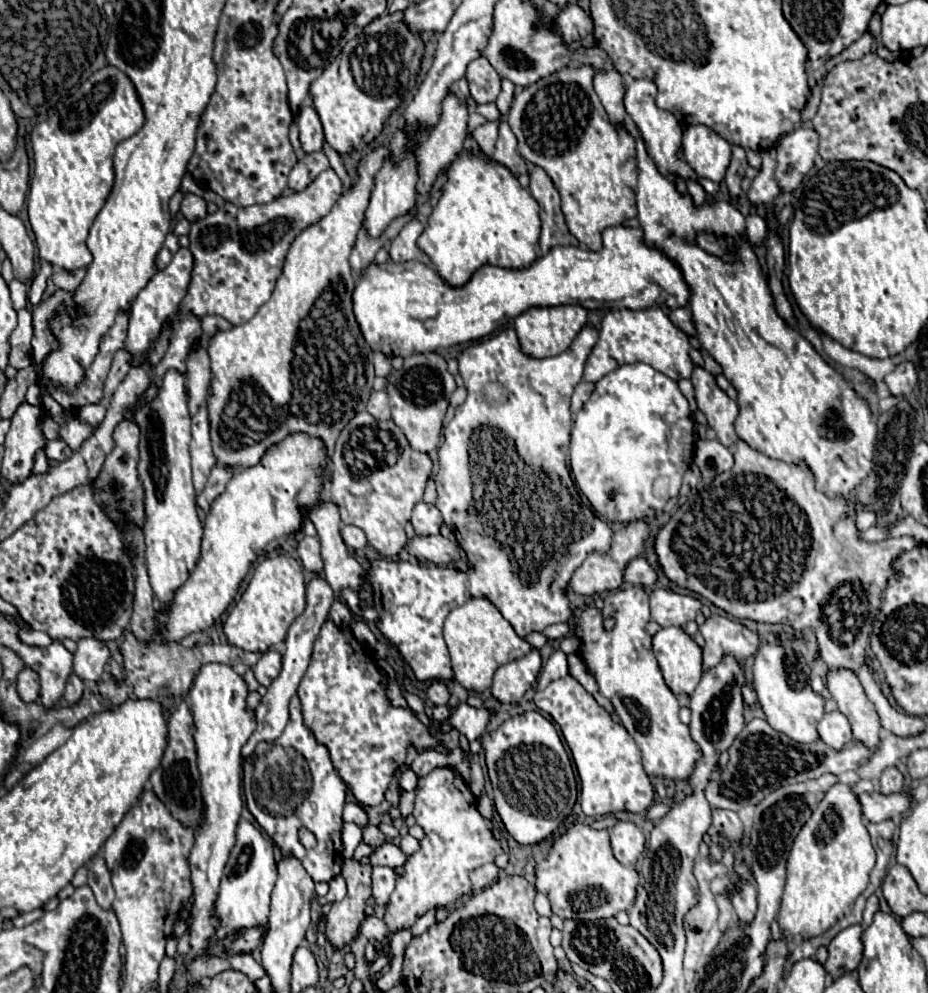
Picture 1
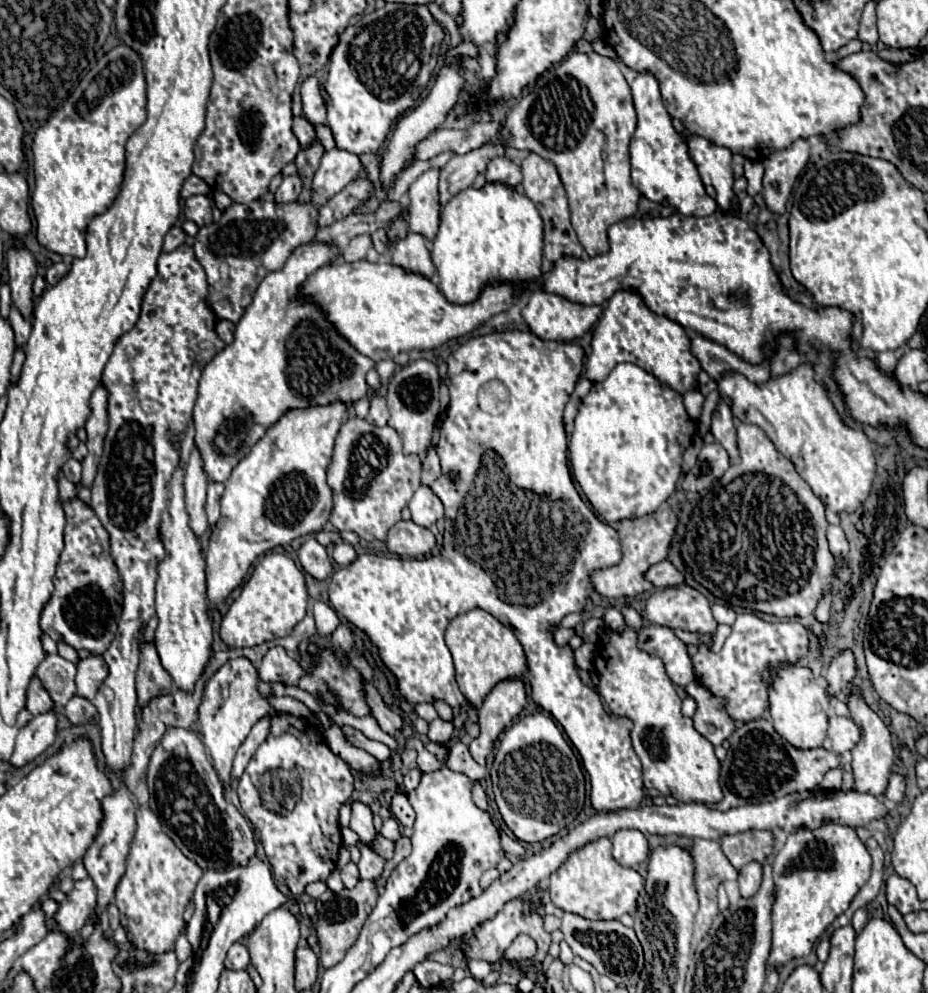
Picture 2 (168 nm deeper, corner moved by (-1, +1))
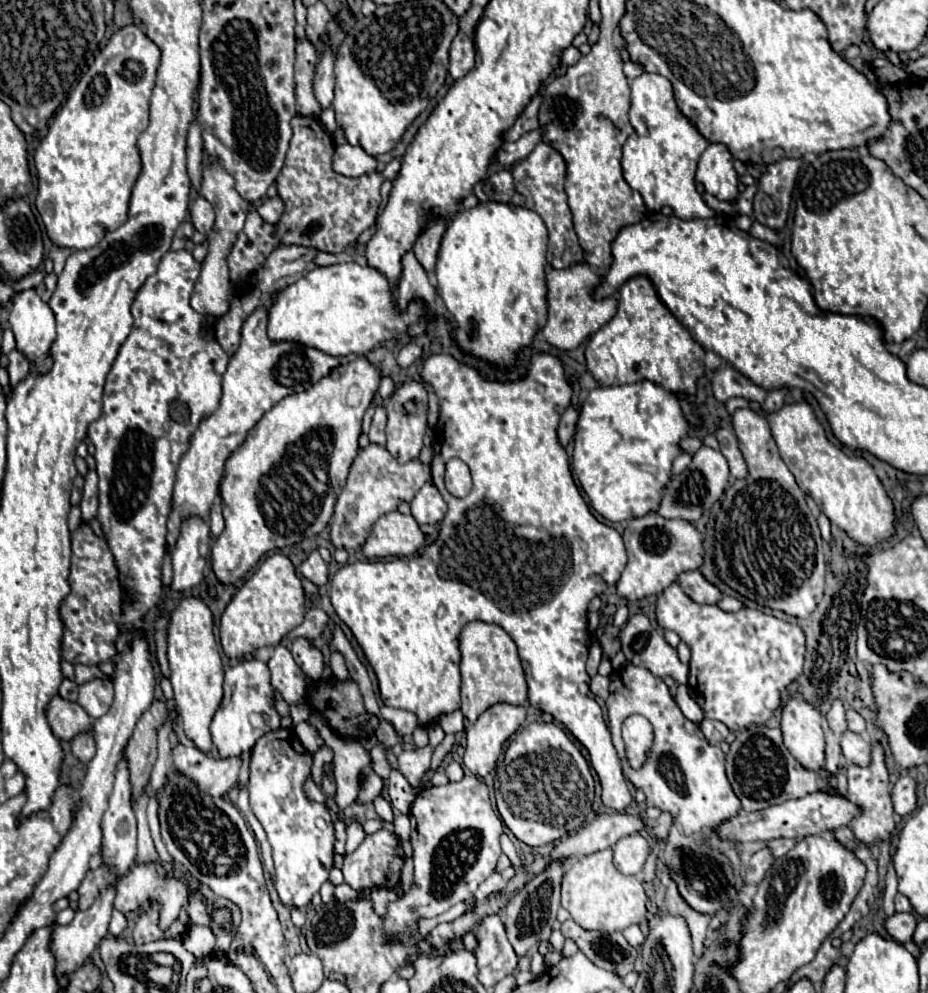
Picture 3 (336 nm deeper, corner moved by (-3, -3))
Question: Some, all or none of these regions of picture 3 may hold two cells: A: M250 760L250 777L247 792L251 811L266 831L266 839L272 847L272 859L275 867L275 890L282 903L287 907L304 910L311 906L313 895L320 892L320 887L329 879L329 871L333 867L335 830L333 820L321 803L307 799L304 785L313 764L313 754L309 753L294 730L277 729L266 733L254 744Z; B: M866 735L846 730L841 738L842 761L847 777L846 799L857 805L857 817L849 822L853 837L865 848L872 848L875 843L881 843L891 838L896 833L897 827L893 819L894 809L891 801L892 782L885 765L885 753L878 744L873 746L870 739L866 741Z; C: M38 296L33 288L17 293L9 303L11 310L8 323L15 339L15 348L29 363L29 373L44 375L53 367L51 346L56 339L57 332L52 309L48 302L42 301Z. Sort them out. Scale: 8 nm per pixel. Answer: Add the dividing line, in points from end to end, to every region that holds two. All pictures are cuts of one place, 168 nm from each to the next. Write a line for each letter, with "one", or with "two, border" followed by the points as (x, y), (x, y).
A: one
B: two, border (873, 746), (871, 749), (871, 761), (866, 766), (858, 764), (844, 765)
C: one

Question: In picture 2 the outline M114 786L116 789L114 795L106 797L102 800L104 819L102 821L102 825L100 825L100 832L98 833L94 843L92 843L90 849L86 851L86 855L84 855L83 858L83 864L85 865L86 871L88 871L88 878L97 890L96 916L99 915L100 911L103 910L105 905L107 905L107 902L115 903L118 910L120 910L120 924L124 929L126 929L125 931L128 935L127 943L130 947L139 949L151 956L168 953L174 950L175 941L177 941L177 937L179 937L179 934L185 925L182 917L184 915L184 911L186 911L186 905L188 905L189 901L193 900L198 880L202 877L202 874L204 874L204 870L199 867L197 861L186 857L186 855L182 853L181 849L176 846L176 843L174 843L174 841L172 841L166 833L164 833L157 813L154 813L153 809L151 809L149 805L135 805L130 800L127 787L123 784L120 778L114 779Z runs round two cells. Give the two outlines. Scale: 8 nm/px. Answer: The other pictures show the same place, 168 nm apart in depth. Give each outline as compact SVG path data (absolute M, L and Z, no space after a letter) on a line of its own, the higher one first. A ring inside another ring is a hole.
M120 778L114 779L114 786L116 789L114 795L102 800L104 819L102 825L100 825L100 832L83 858L83 864L86 871L88 871L88 878L97 890L96 916L107 905L107 902L113 902L115 889L122 878L122 874L125 872L127 853L129 852L131 838L133 838L135 832L137 805L130 800L127 787Z
M137 805L135 832L127 853L125 872L118 882L113 899L113 903L120 910L120 924L126 929L128 945L151 956L173 951L175 941L177 941L177 937L185 925L182 917L186 911L186 905L193 900L198 880L202 874L204 874L204 870L199 867L197 861L186 857L181 849L176 846L176 843L164 833L157 813L154 813L149 805Z

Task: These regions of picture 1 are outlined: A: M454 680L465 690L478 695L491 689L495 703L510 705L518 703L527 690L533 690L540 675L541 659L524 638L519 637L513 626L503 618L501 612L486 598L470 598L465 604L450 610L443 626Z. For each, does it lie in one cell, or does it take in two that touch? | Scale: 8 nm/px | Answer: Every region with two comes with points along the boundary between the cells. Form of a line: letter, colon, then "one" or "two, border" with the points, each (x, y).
A: two, border (534, 649), (530, 650), (523, 657), (518, 657), (501, 665), (494, 672), (490, 687)

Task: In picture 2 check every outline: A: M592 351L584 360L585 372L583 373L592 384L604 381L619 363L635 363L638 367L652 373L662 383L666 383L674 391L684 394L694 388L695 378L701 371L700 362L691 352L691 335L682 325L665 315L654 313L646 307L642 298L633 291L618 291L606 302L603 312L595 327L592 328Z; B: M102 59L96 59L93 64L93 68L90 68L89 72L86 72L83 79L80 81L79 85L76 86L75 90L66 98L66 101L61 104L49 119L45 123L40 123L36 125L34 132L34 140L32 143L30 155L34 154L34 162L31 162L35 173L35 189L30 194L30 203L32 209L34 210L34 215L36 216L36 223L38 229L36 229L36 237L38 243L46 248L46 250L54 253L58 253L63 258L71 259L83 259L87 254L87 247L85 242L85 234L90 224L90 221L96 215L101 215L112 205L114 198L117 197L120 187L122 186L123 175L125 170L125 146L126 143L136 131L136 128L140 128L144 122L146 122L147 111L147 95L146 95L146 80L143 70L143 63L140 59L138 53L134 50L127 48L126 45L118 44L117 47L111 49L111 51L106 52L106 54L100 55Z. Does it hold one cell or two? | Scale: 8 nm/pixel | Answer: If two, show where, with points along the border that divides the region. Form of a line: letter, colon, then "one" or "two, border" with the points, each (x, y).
A: one
B: one

